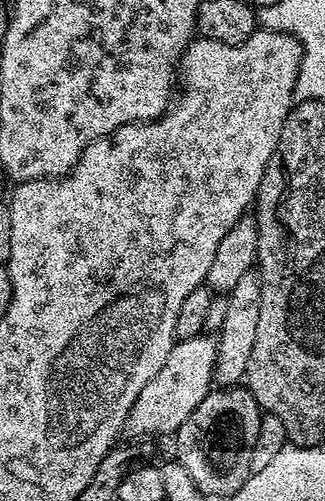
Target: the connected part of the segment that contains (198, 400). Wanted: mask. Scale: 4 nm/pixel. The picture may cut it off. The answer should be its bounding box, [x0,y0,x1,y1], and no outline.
[126,334,216,436]

